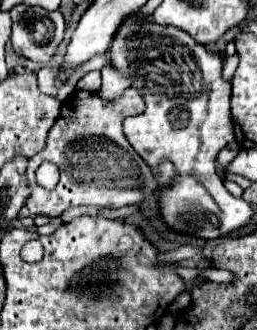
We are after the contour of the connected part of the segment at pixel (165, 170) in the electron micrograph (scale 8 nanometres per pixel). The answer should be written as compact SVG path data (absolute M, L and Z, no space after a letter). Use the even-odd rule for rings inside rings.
M76 91L62 103L62 117L58 117L50 129L46 149L32 157L26 167L26 183L30 189L26 207L30 209L32 217L38 213L60 217L64 209L74 205L96 205L110 209L134 205L174 181L176 169L172 161L164 159L158 165L156 175L152 167L132 149L122 133L122 117L118 115L118 107L126 107L126 91L118 101L110 103L100 99L98 93ZM44 161L60 167L60 181L54 191L44 191L36 185L34 171Z

